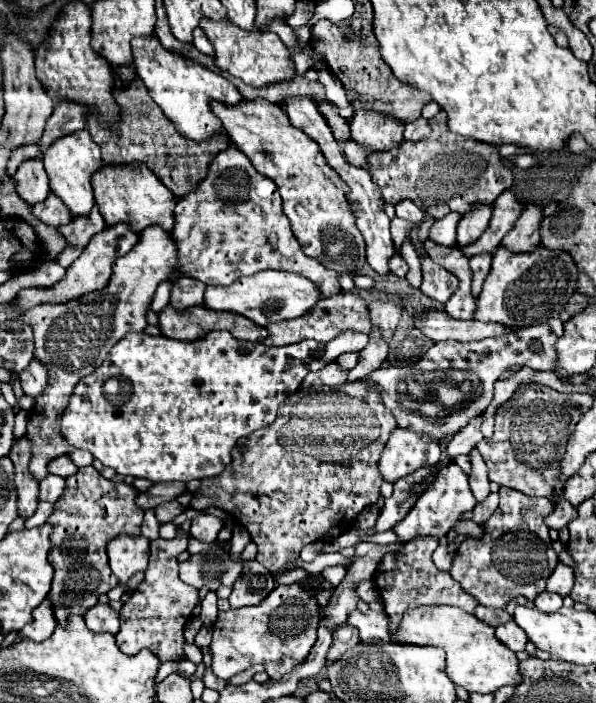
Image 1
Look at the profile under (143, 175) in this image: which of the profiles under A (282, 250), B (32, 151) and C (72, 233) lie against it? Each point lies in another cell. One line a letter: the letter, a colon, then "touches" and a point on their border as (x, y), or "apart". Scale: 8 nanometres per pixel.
A: touches (174, 216)
B: apart
C: touches (101, 215)

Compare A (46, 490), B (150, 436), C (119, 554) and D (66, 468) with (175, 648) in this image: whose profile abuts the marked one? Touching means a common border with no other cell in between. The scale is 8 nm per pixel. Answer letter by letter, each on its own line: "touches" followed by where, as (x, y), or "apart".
A: apart
B: apart
C: touches (148, 557)
D: apart

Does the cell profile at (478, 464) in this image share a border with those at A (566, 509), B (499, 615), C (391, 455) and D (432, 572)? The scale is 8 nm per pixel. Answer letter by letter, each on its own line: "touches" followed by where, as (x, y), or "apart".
A: apart
B: apart
C: apart
D: apart

